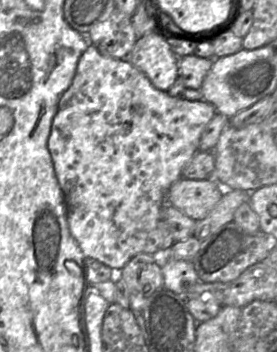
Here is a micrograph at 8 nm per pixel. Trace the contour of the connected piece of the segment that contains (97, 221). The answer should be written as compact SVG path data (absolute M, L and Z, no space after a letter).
M88 44L79 58L70 87L60 97L47 140L47 148L51 155L55 175L65 200L68 227L85 258L98 260L113 271L119 272L137 254L163 255L161 254L161 233L157 227L160 210L165 204L168 204L169 188L181 178L183 168L199 151L202 132L217 113L216 108L205 100L190 101L183 97L170 96L166 91L154 87L147 76L127 59L102 55L94 45Z

